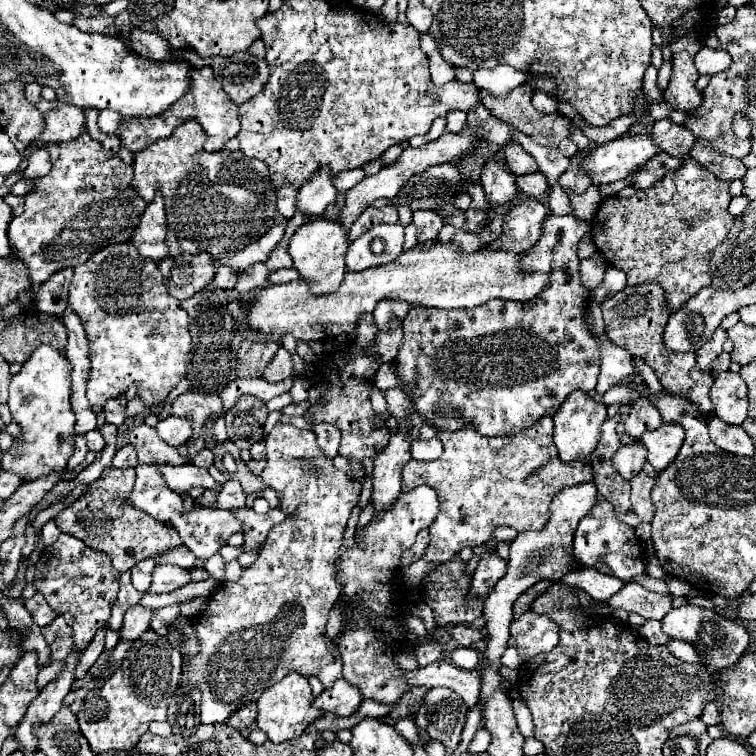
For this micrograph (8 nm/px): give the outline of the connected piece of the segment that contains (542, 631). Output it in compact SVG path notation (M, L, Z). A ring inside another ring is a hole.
M531 610L519 620L513 620L509 632L517 642L517 652L523 662L541 652L551 652L559 642L559 626L547 614L541 616Z

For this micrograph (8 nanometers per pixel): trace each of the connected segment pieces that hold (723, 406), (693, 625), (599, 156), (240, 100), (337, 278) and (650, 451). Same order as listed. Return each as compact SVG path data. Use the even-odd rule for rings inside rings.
M731 370L717 374L709 396L715 406L717 418L733 426L743 424L743 420L747 418L749 400L747 400L747 384L739 374Z
M691 604L681 606L681 608L673 608L661 620L661 626L663 626L663 632L669 638L685 640L685 642L693 644L693 648L701 656L701 662L709 664L715 670L733 666L741 658L741 654L747 650L747 646L749 646L749 634L747 634L747 630L741 624L737 624L737 622L733 622L733 620L713 612L713 610L705 610L705 608L691 606Z
M623 134L613 142L597 146L583 160L581 170L589 174L593 186L601 186L605 182L625 180L659 152L661 150L653 144L649 136Z
M237 52L225 58L215 56L211 68L229 100L235 102L237 106L245 104L259 90L263 90L269 78L267 62L251 56L249 52Z
M311 218L303 224L289 242L289 254L293 258L293 268L299 276L311 284L311 294L327 294L339 288L345 276L345 252L347 252L347 230L339 222L329 222L325 218Z
M663 424L655 432L645 432L641 436L643 446L647 448L647 462L657 470L665 470L677 456L685 440L685 430L681 424Z

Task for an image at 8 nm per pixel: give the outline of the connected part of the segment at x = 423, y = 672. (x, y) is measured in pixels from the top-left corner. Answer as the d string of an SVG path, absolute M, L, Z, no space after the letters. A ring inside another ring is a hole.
M437 660L435 664L429 664L425 668L415 668L415 670L405 670L403 672L403 682L407 686L425 686L425 688L435 688L435 686L447 686L455 690L463 700L473 706L479 698L479 670L461 670L453 666L447 660Z

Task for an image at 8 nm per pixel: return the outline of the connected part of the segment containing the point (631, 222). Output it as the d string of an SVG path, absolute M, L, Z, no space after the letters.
M685 158L681 168L667 172L663 180L651 186L651 190L645 190L643 198L637 198L637 194L631 198L605 198L591 220L593 242L609 266L627 274L627 284L657 282L667 294L669 308L679 310L701 288L711 286L709 256L715 250L715 244L727 238L731 224L735 222L735 218L727 212L729 202L729 182L717 180L711 172L707 172L707 168L701 168L699 162Z

